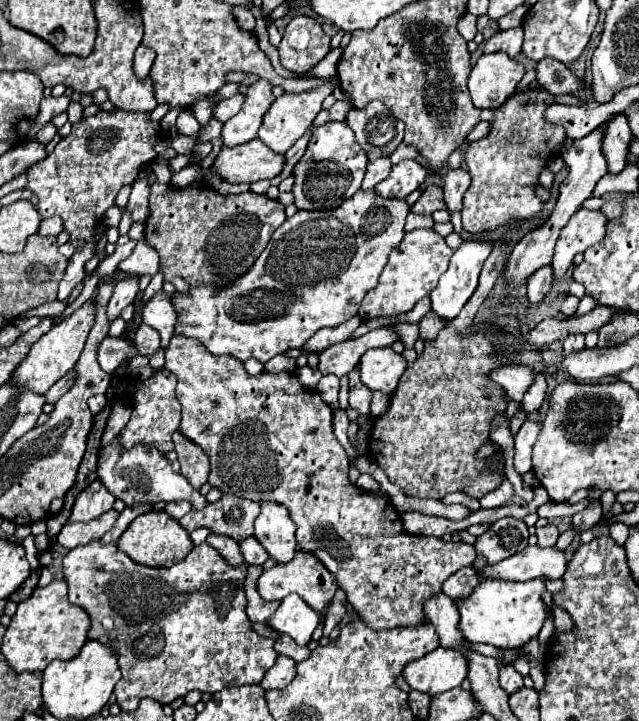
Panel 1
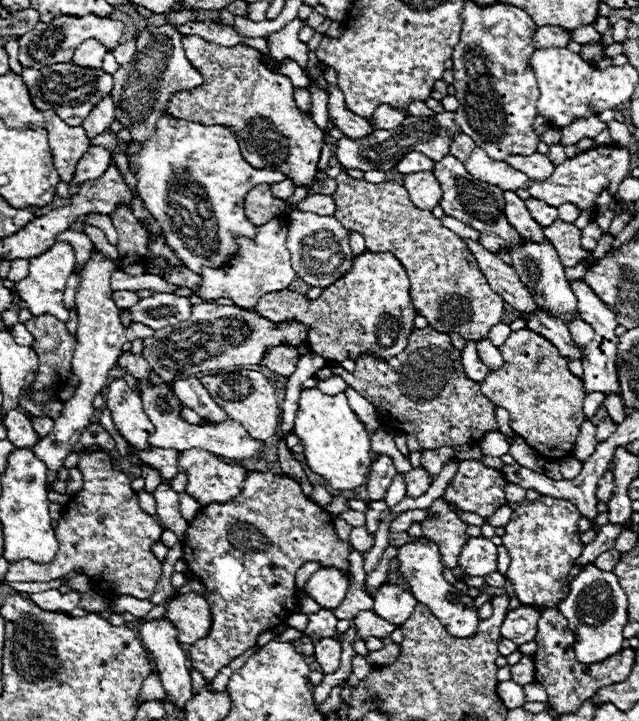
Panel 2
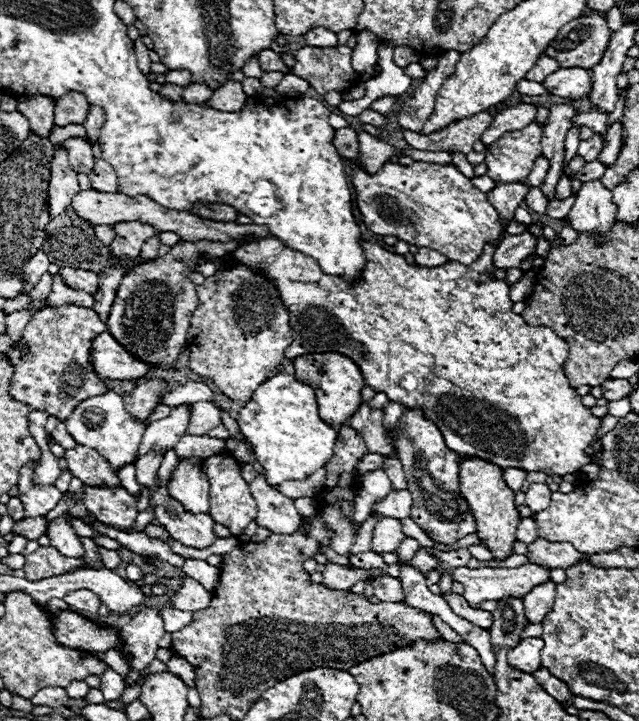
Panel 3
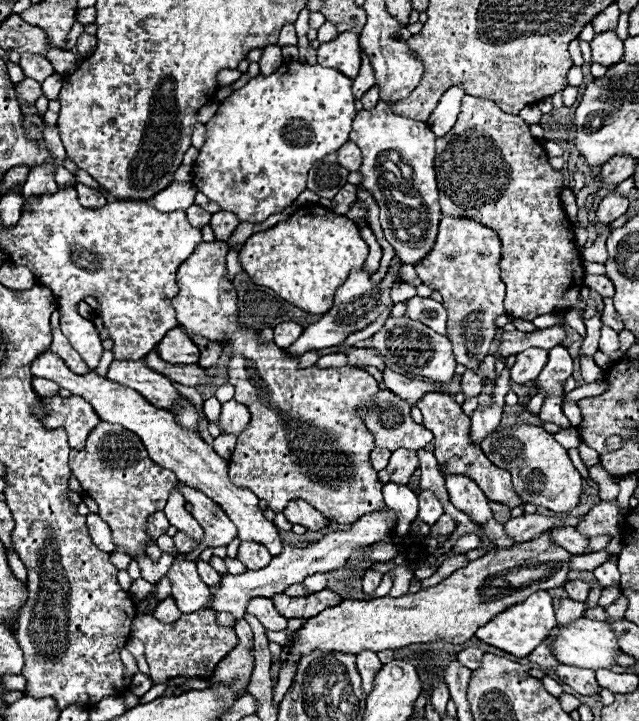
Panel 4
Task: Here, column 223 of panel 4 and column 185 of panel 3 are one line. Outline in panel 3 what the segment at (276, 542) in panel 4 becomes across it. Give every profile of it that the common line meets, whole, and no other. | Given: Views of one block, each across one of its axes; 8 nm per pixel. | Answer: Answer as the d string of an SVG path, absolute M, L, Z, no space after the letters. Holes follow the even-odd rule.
M184 458L178 462L168 482L170 494L190 512L208 512L210 482L202 472L204 458Z

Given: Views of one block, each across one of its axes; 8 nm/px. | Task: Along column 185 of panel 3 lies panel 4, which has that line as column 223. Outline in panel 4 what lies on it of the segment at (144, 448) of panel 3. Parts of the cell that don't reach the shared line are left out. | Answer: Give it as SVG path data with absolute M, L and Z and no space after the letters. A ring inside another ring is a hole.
M230 400L226 404L222 404L222 412L220 412L220 430L222 434L242 434L246 430L250 422L250 412L246 410L246 406Z

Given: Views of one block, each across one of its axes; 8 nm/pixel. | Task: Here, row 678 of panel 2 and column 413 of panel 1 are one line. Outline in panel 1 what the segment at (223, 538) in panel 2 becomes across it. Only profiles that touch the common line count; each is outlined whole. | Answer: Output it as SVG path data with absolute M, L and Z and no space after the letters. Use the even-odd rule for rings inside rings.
M428 186L420 200L412 206L414 214L434 214L436 210L446 210L444 198L442 198L442 188L440 186Z

